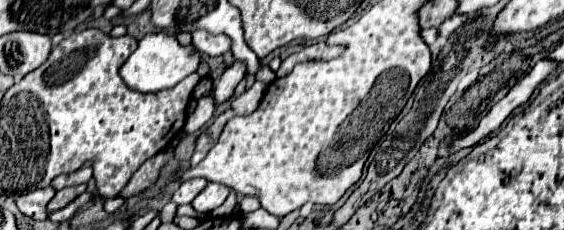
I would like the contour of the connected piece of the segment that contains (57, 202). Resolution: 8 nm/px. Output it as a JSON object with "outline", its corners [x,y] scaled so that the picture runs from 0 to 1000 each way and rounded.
{"outline":[[[144,796],[144,804],[129,804],[129,813],[115,813],[115,822],[101,830],[98,857],[94,857],[90,883],[87,883],[87,917],[94,926],[94,917],[101,917],[101,909],[112,909],[112,900],[115,900],[119,883],[126,883],[137,848],[144,848],[151,822],[154,822],[154,804]]]}

